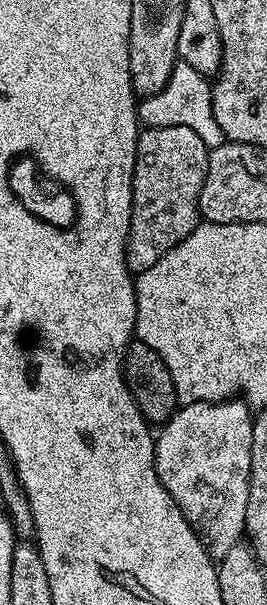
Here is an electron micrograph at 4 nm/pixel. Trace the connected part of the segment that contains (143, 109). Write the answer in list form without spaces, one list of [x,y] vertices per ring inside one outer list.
[[[181,60],[174,66],[168,84],[160,92],[147,95],[137,107],[139,121],[148,128],[152,127],[188,127],[196,132],[207,149],[214,149],[225,142],[222,129],[216,123],[212,112],[211,92],[213,87],[209,79]]]

